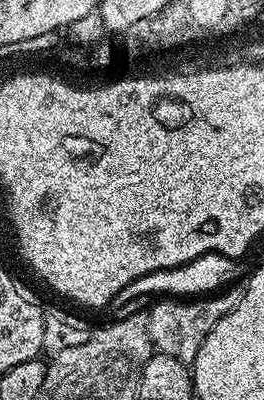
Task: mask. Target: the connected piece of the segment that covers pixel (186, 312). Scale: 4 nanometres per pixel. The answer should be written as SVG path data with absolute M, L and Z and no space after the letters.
M227 286L214 294L203 294L198 298L159 298L146 313L151 343L158 351L164 352L184 362L194 361L197 350L201 350L201 342L233 310L239 305L240 289Z

